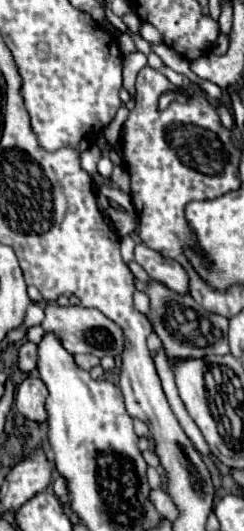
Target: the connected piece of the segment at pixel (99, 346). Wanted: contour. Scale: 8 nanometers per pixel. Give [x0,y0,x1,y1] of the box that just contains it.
[41,304,123,358]

